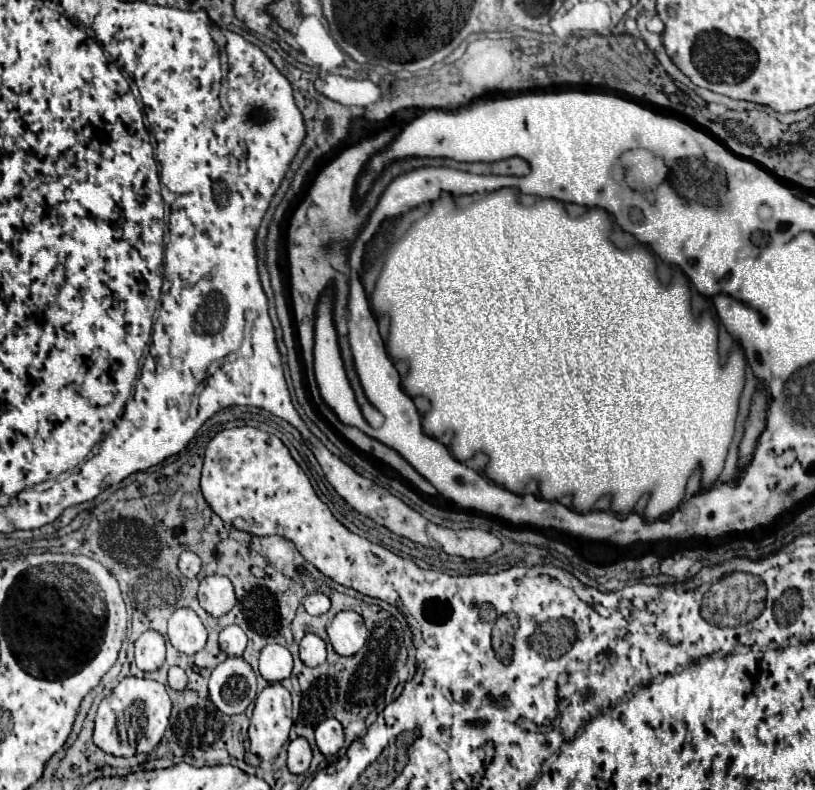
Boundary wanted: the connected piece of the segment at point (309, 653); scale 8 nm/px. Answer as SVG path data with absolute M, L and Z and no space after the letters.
M314 633L304 635L304 639L300 641L300 659L308 667L316 667L316 665L324 663L326 661L326 645L324 645L324 641Z

